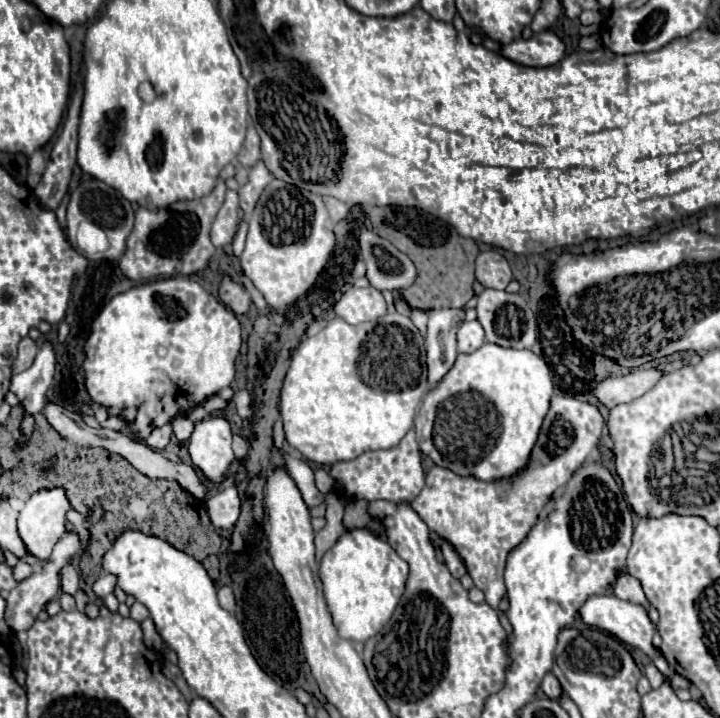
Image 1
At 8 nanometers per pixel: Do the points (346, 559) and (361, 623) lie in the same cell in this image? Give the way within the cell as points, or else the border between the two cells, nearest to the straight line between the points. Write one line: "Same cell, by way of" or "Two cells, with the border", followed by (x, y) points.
Same cell, by way of (366, 583), (368, 609)

